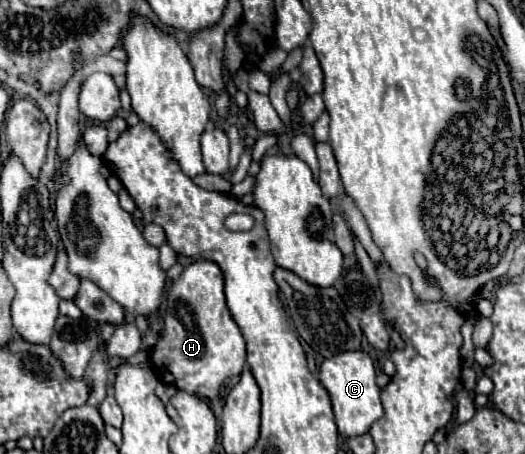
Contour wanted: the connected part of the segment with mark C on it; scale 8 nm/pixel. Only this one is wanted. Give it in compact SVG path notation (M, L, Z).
M344 350L334 354L334 358L326 358L320 364L320 382L328 390L332 398L332 408L338 424L338 432L344 436L358 436L370 430L372 422L376 422L384 410L380 404L380 388L376 386L376 370L368 352L362 350Z

